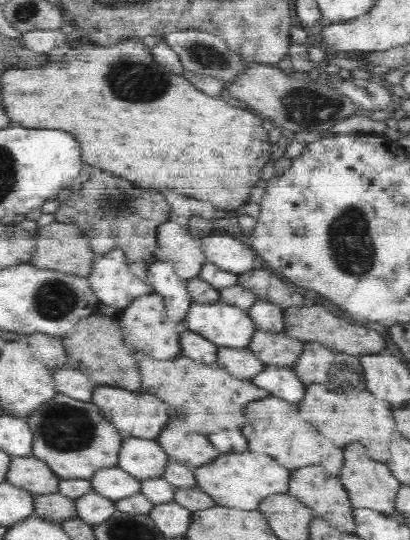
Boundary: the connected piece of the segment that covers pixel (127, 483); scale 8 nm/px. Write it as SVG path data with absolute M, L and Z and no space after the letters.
M118 465L96 471L89 480L93 491L113 501L140 492L140 480L121 469Z

